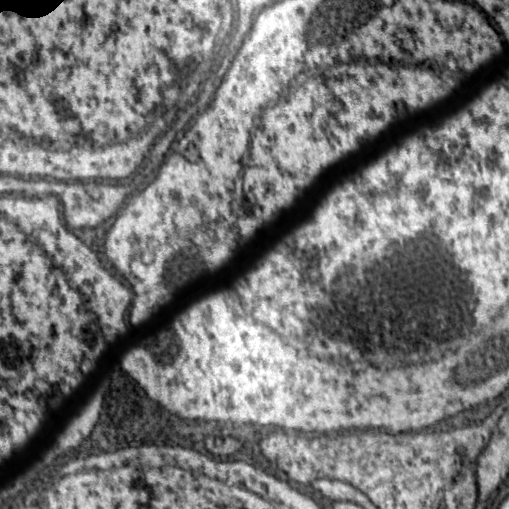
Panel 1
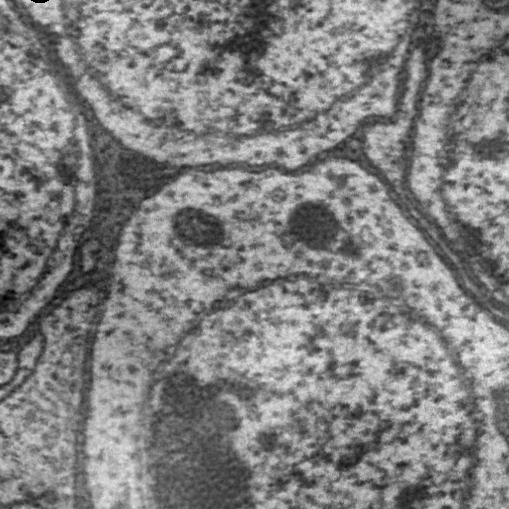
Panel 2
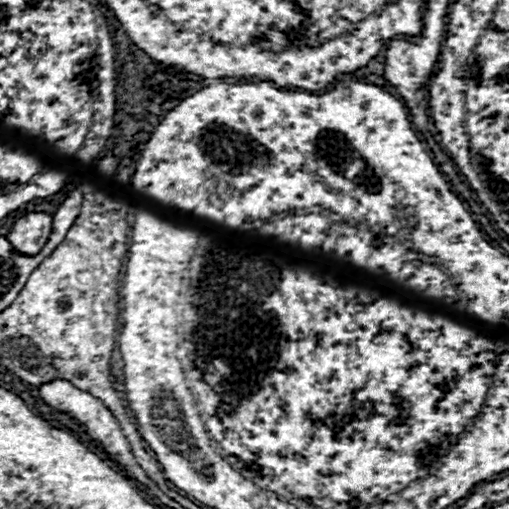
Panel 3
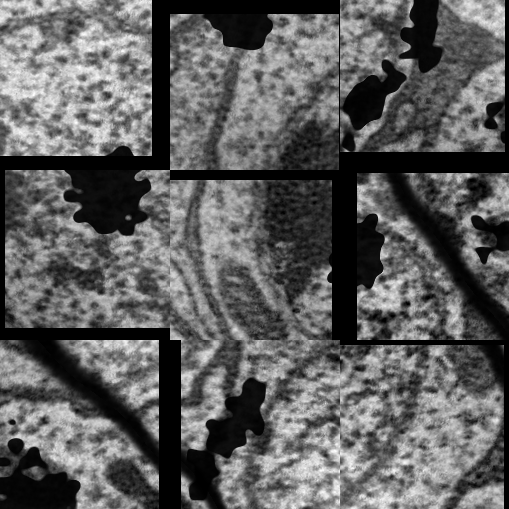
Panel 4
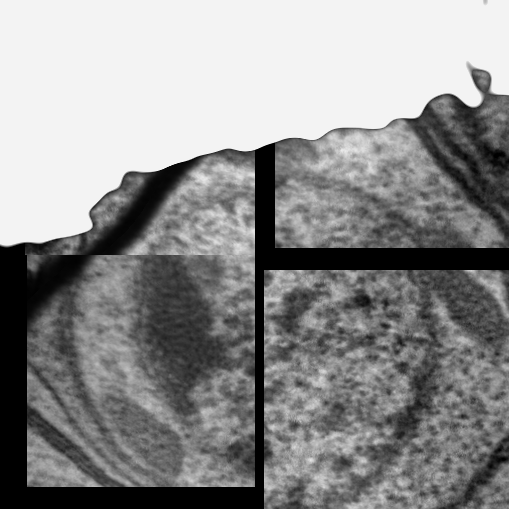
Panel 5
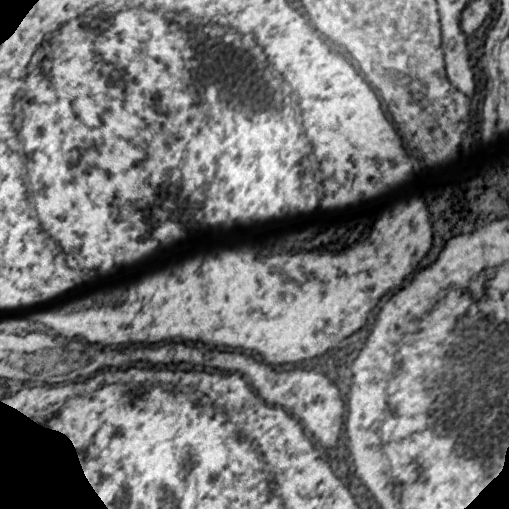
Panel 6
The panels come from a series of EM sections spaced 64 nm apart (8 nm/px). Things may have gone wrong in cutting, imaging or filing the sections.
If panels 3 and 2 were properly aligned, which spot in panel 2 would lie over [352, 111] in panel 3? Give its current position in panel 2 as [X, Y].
[332, 185]

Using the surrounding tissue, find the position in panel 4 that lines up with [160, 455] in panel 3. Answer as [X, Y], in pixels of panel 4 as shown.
[223, 317]

